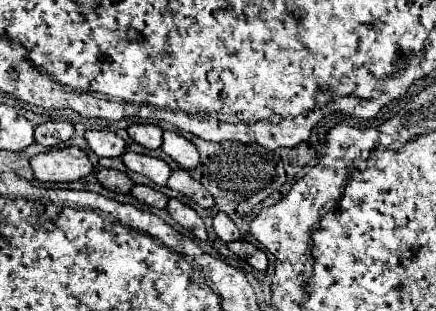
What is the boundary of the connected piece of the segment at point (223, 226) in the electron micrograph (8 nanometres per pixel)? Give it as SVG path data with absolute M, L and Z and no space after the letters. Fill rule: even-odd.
M217 213L217 215L215 215L215 219L213 219L213 229L215 229L217 237L223 239L225 243L243 239L241 231L235 227L235 223L233 223L225 213Z

